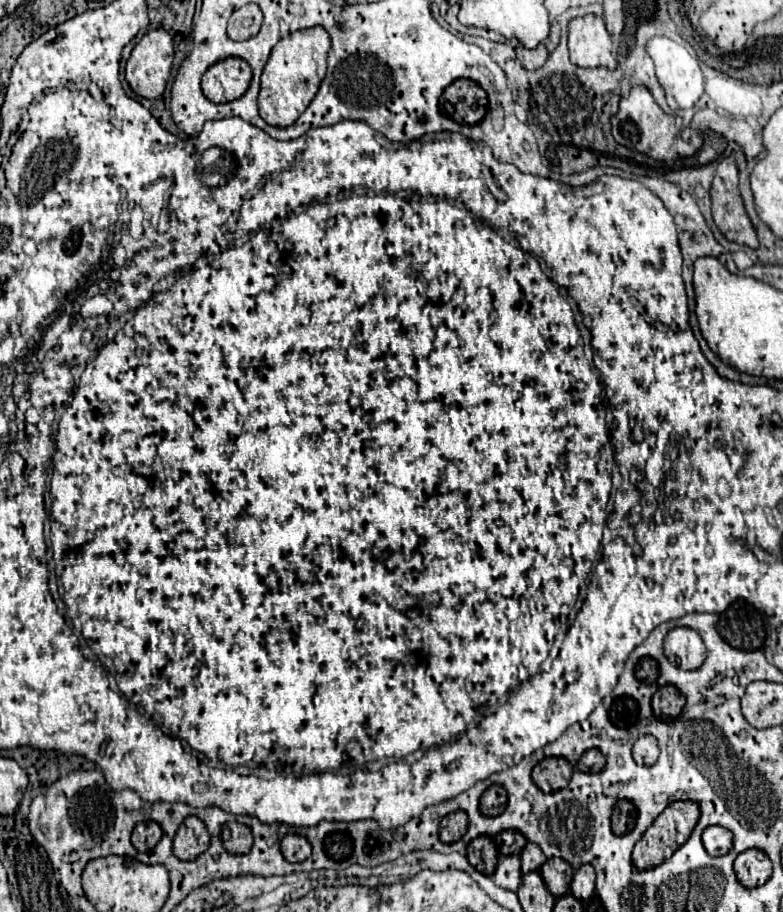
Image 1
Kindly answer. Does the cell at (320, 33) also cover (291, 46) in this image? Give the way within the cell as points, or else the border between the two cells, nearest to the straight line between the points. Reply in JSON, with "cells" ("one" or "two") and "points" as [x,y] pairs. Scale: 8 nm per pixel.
{"cells":"one","points":[[305,38]]}

